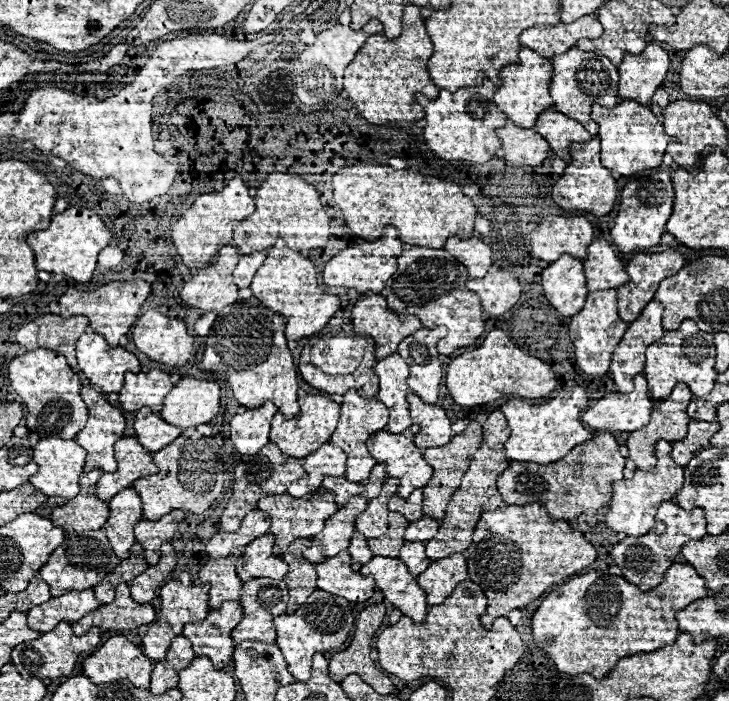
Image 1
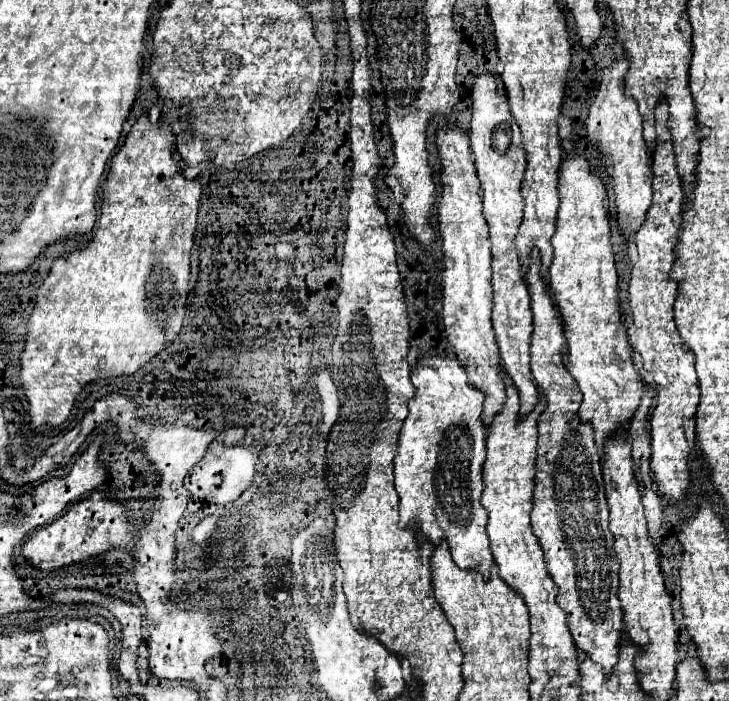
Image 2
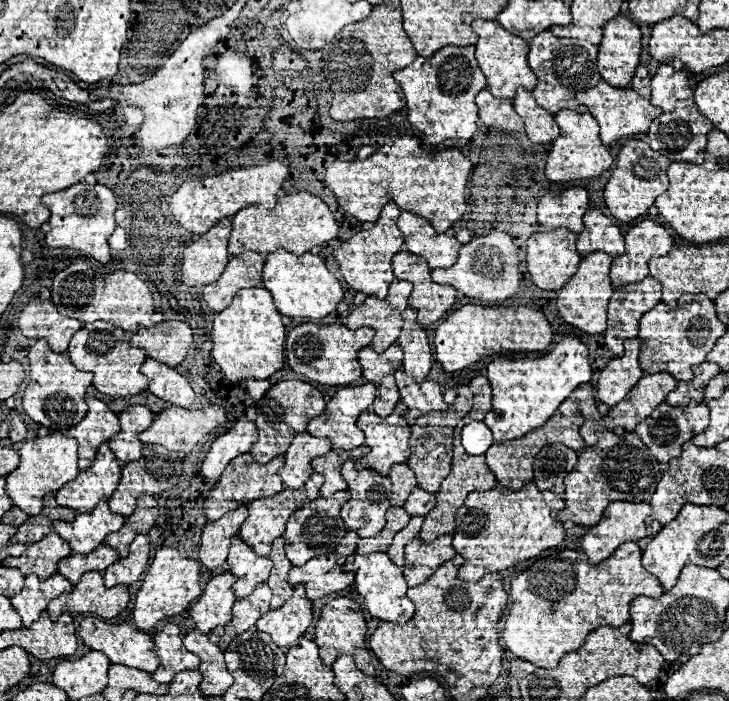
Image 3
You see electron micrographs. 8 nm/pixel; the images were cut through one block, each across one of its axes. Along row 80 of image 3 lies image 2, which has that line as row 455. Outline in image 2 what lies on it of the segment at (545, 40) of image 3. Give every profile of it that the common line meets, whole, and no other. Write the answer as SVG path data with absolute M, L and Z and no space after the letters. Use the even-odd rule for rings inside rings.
M532 252L532 262L528 270L528 288L532 300L534 332L532 332L532 376L542 396L546 396L546 408L538 418L538 458L536 458L536 488L534 488L534 508L532 508L532 528L544 550L546 568L560 588L556 602L568 614L568 626L576 646L590 656L596 664L604 668L604 674L610 676L612 668L618 664L620 636L622 636L622 608L618 600L618 564L614 552L614 536L608 530L608 504L604 494L602 464L598 448L592 440L592 426L578 420L578 408L582 404L582 392L578 382L570 376L564 364L564 332L562 322L556 316L552 298L548 296L544 282L540 280L540 258Z

